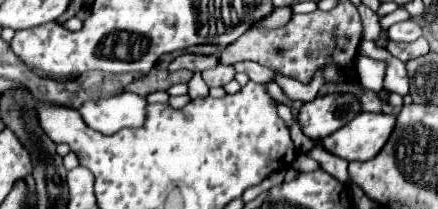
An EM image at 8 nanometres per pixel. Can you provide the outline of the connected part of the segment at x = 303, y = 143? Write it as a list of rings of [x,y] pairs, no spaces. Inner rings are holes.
[[[291,108],[291,112],[294,120],[290,130],[291,138],[293,142],[295,142],[295,146],[297,146],[297,150],[301,150],[301,152],[305,154],[305,152],[309,152],[309,150],[315,146],[315,140],[309,140],[309,138],[303,134],[298,124],[297,109]]]

